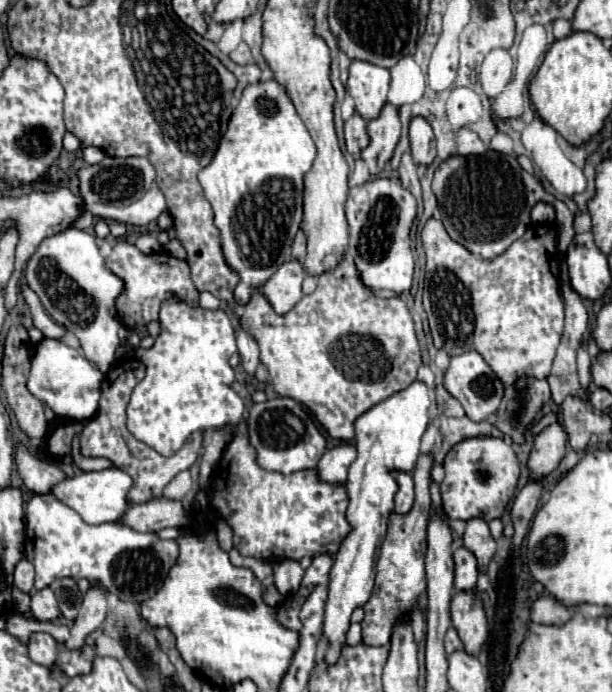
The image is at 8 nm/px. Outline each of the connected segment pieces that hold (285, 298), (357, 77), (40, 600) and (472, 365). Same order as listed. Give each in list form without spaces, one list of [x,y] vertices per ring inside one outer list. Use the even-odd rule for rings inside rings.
[[[287,262],[283,264],[273,278],[263,286],[263,294],[273,306],[277,314],[287,314],[295,308],[295,304],[303,298],[301,294],[301,282],[305,278],[305,270],[301,262]]]
[[[353,60],[349,66],[347,88],[355,100],[357,114],[363,120],[371,122],[381,114],[381,108],[387,104],[389,70],[371,62]]]
[[[43,588],[39,592],[33,592],[33,596],[31,596],[31,612],[41,622],[57,620],[59,618],[57,598],[55,598],[51,588]]]
[[[473,350],[451,358],[451,364],[445,372],[443,384],[445,384],[447,392],[463,404],[467,416],[473,422],[481,422],[481,420],[493,416],[497,412],[497,408],[501,404],[501,398],[503,398],[503,392],[505,392],[501,380],[497,378],[497,374],[489,368],[489,364],[485,364],[483,356],[479,352],[473,352]]]

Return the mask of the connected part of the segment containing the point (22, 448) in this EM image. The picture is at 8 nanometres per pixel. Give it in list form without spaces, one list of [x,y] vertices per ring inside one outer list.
[[[17,444],[15,448],[15,464],[17,472],[23,480],[23,484],[37,492],[37,494],[47,494],[53,484],[65,478],[65,474],[49,462],[41,462],[37,456],[33,456],[25,444]]]

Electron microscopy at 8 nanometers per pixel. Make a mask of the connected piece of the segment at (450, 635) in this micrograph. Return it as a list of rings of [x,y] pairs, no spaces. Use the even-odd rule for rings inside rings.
[[[451,626],[451,628],[447,630],[447,636],[445,636],[445,652],[447,652],[447,654],[451,654],[453,650],[459,650],[459,648],[463,648],[461,638],[459,638],[457,630]]]

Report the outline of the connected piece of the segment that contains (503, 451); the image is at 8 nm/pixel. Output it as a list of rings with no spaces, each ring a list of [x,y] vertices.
[[[467,438],[455,444],[445,456],[445,480],[441,482],[443,510],[451,520],[483,518],[485,522],[501,518],[511,500],[517,480],[519,462],[513,448],[501,438]]]

